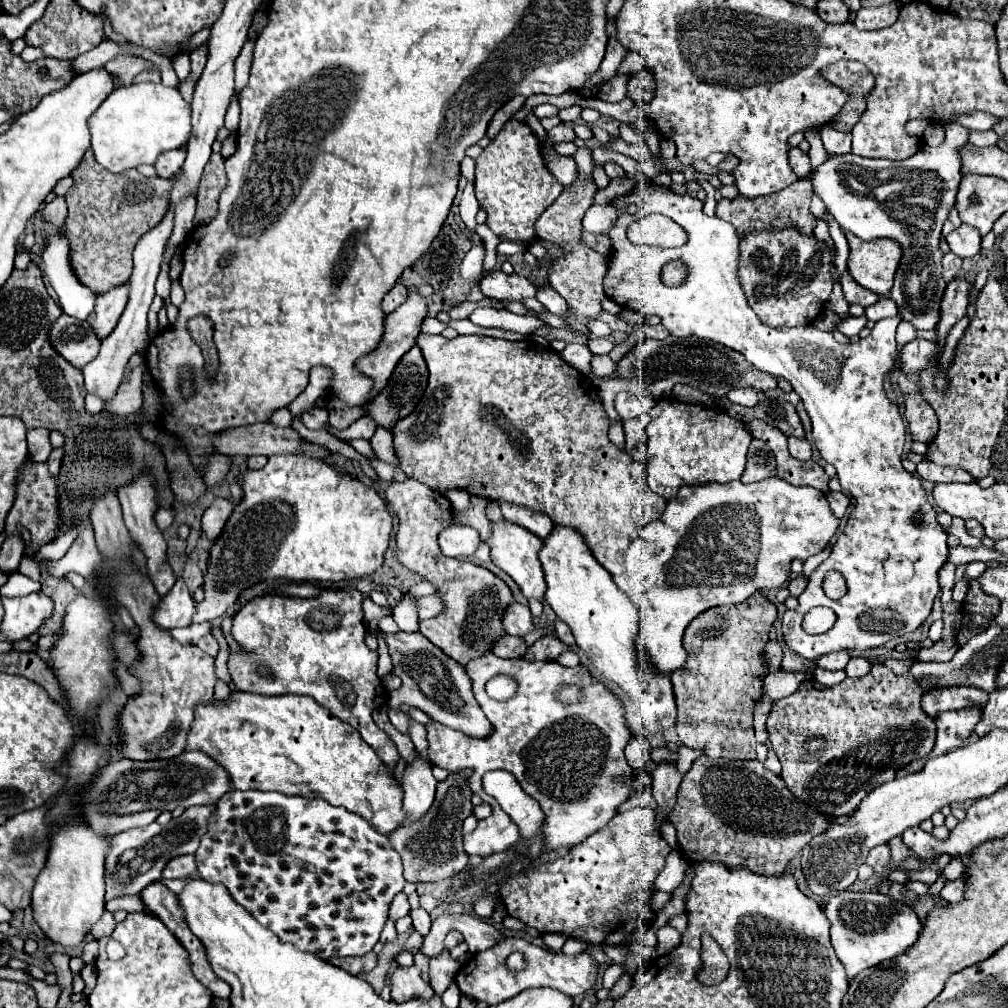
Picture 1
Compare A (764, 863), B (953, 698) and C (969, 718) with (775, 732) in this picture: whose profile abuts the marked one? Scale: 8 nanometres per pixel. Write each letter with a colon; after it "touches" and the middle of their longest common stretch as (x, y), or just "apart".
A: touches (804, 801)
B: touches (923, 708)
C: touches (935, 738)

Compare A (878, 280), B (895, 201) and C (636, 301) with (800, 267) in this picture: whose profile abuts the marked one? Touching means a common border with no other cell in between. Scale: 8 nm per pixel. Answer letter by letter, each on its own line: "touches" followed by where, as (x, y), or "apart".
A: apart
B: apart
C: touches (751, 306)

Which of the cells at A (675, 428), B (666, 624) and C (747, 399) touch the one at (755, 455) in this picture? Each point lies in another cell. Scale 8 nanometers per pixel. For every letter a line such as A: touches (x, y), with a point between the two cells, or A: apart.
A: touches (747, 459)
B: touches (756, 481)
C: apart

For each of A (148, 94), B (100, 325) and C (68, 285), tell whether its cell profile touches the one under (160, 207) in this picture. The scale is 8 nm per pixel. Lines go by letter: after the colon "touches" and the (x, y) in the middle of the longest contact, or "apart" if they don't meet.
A: touches (105, 167)
B: touches (112, 287)
C: touches (72, 267)

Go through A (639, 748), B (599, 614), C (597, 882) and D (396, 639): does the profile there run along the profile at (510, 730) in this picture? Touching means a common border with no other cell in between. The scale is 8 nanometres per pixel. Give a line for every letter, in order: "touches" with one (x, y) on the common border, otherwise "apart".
A: touches (625, 757)
B: touches (600, 679)
C: touches (591, 834)
D: touches (479, 705)

